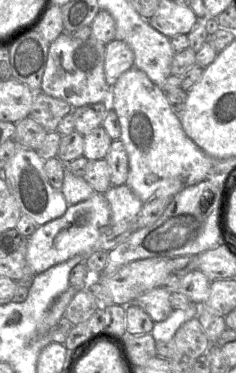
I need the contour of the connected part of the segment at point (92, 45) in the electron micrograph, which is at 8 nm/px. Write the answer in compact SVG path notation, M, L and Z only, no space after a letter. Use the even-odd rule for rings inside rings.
M63 32L50 45L40 91L66 101L73 108L102 102L112 89L105 76L105 49L106 44L92 36L82 40Z

